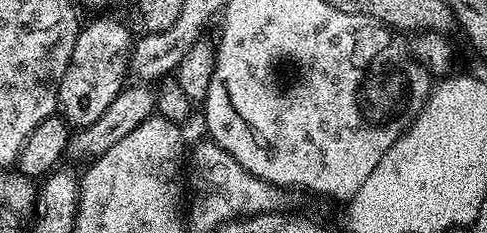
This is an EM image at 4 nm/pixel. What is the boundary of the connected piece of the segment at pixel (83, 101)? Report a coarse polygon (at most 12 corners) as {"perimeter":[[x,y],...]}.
{"perimeter":[[94,19],[58,86],[61,118],[87,127],[116,101],[132,36]]}

